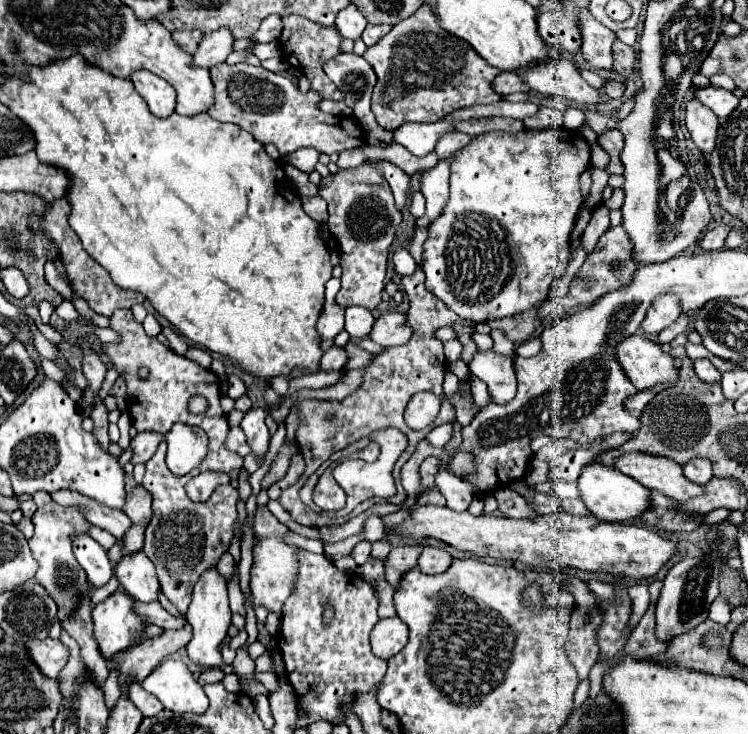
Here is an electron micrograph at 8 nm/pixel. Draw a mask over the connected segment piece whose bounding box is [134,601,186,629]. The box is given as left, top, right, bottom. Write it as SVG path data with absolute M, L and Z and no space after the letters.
M134 603L134 609L138 609L140 617L146 617L150 625L158 625L162 629L178 629L186 623L186 619L176 619L168 611L160 607L160 603Z

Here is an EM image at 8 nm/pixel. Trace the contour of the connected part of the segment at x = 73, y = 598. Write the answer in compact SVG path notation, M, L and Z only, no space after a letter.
M54 501L38 507L36 513L32 515L32 521L34 521L34 537L30 539L30 549L32 549L32 555L38 563L36 579L46 587L50 597L58 603L58 617L62 621L76 609L80 593L84 593L88 589L86 573L78 565L78 561L72 553L70 535L74 531L88 533L88 529L92 525L84 519L80 509L66 509L66 507L60 507L58 503L54 503Z

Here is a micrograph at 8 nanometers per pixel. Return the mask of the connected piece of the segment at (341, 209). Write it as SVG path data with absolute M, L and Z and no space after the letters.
M370 161L368 165L322 177L318 185L320 197L328 203L328 229L340 249L342 275L336 303L342 307L360 305L374 311L382 301L390 247L402 223L402 213L394 205L390 187L384 183Z

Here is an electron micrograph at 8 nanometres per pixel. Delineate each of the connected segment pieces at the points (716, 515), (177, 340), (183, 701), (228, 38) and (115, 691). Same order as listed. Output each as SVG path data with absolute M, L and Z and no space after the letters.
M720 508L714 511L711 511L703 515L703 524L704 525L717 525L718 523L728 520L730 515L730 510L725 508Z
M170 327L163 328L162 333L168 339L169 347L175 353L178 353L180 355L185 355L189 346L187 342L185 342L185 340L178 333L176 333Z
M164 661L142 681L142 687L156 695L170 711L202 715L208 709L208 697L202 685L192 677L182 661Z
M216 29L202 37L198 51L192 55L192 61L196 67L210 69L226 59L228 53L232 53L232 33L228 29Z
M114 667L114 669L110 669L110 675L108 675L108 679L104 681L104 691L106 691L106 703L108 703L108 707L112 709L114 707L114 703L118 701L118 695L120 695L120 685L118 685L118 669Z

